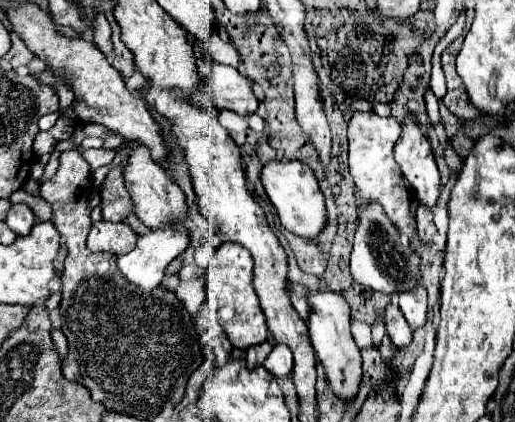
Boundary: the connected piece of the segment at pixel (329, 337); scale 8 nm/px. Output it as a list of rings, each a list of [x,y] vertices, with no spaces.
[[[309,290],[307,302],[309,302],[309,320],[307,320],[309,338],[325,370],[325,378],[333,388],[333,392],[341,400],[349,402],[351,398],[357,396],[361,384],[361,354],[349,330],[349,304],[339,292],[321,292],[321,290]]]

